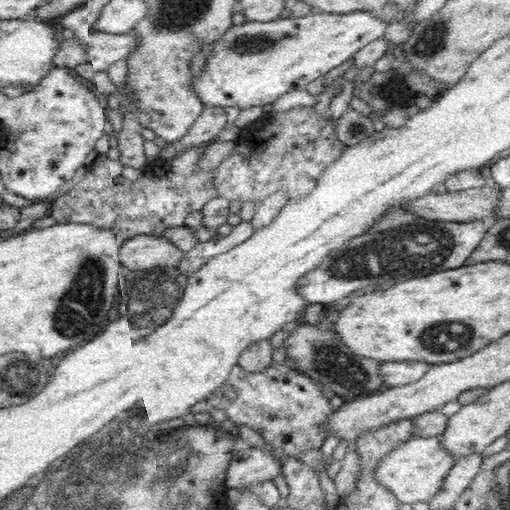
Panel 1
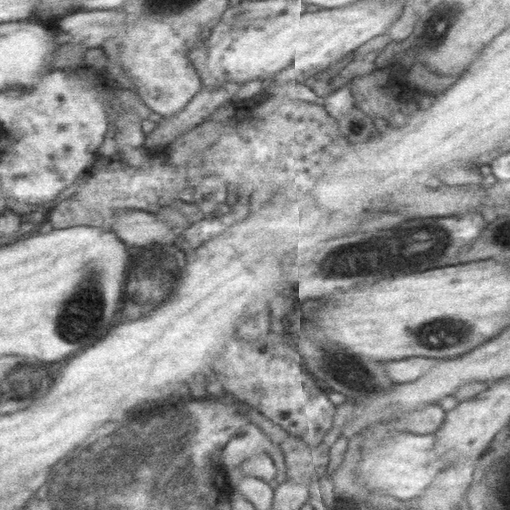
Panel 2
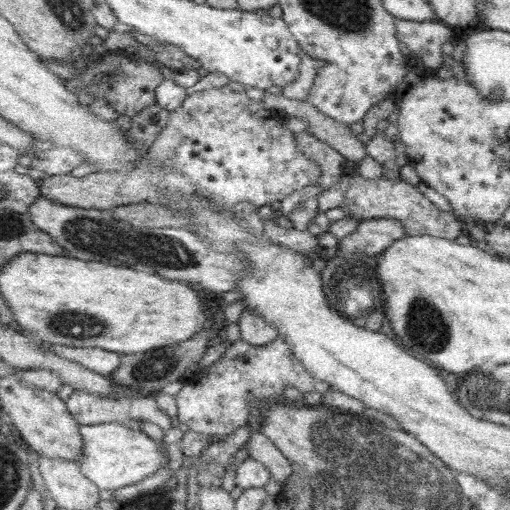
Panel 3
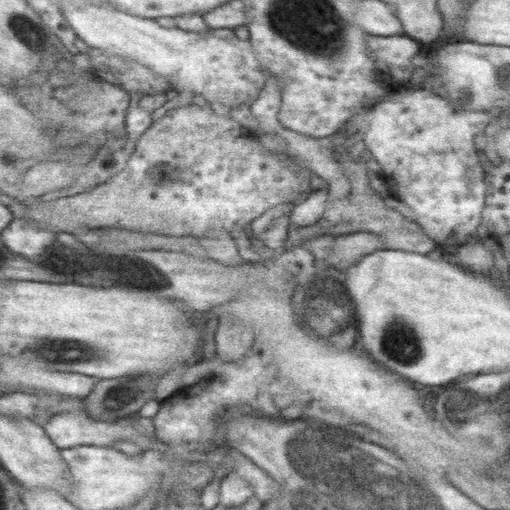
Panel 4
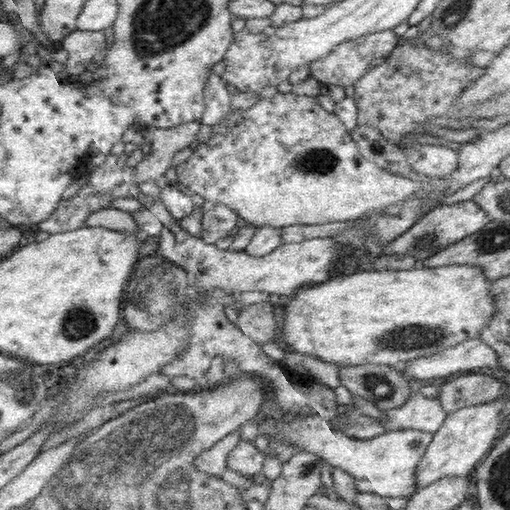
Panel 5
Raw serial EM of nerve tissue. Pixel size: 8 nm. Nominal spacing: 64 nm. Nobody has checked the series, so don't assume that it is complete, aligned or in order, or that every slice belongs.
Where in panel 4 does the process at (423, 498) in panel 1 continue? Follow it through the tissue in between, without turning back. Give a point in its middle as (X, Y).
(104, 480)

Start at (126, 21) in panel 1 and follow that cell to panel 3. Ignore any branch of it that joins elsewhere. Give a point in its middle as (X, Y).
(405, 3)

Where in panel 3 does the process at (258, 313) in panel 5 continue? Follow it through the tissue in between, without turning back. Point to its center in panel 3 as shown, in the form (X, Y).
(258, 333)

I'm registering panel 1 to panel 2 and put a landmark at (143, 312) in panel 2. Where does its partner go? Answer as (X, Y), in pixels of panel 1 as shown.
(145, 336)

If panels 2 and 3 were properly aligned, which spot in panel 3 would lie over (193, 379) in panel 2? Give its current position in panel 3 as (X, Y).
(315, 389)

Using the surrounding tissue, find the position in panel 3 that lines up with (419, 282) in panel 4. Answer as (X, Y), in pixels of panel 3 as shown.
(446, 269)

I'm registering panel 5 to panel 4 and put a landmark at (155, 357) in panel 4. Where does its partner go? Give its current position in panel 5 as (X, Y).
(336, 344)

